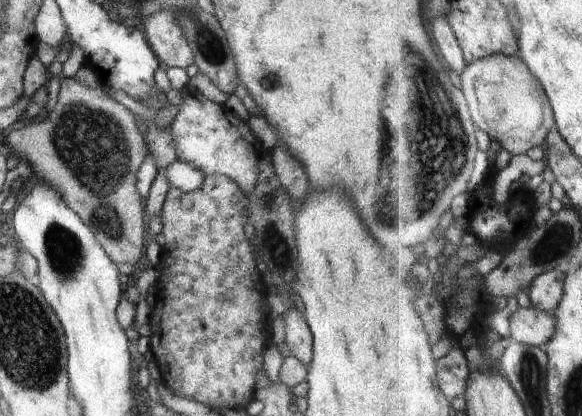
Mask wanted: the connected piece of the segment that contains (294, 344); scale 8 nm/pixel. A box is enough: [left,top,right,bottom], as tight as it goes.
[274,305,312,369]

